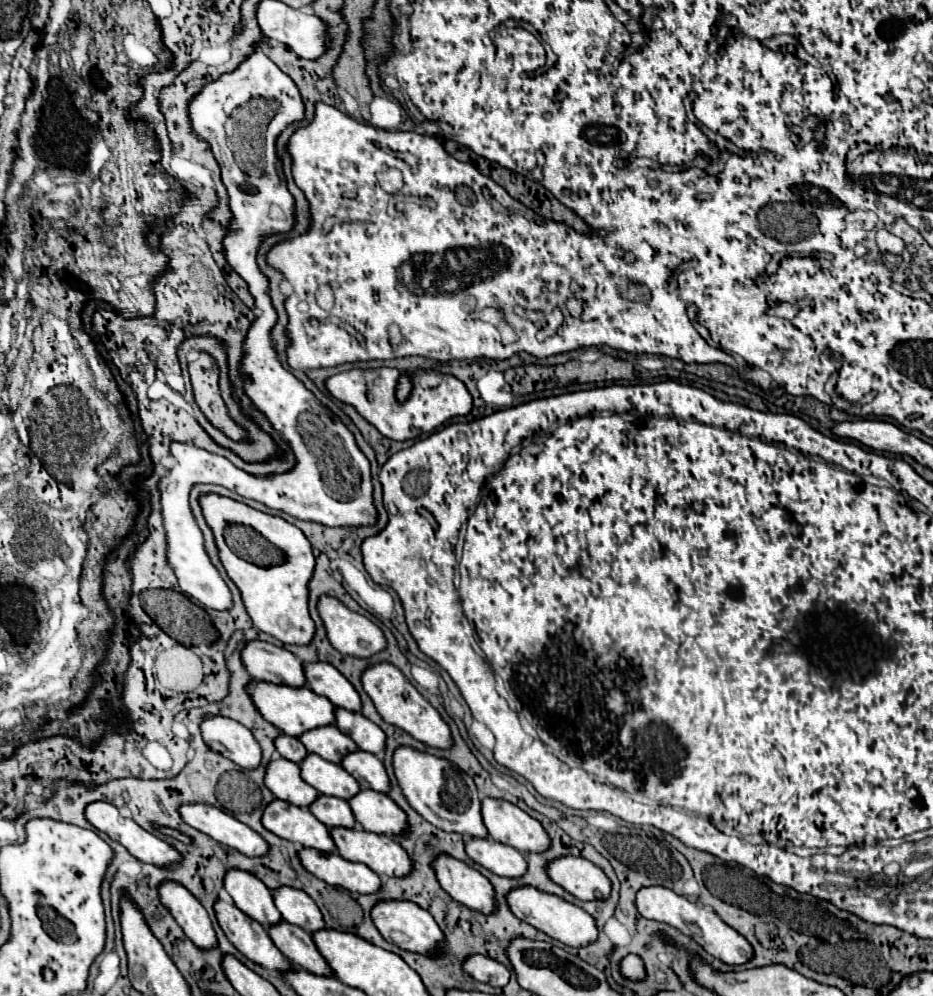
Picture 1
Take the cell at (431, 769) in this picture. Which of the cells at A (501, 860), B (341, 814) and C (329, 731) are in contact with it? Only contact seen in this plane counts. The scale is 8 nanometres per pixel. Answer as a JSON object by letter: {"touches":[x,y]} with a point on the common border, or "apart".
{"A":{"touches":[476,836]},"B":"apart","C":"apart"}

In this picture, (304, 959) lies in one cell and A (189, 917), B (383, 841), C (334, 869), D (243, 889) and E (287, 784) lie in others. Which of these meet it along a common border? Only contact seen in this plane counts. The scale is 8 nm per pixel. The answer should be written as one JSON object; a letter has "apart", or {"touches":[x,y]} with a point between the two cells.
{"A":"apart","B":"apart","C":"apart","D":{"touches":[274,923]},"E":"apart"}

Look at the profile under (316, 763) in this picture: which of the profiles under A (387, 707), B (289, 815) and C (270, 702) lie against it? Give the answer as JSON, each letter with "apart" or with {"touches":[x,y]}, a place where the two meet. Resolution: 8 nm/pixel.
{"A":"apart","B":"apart","C":"apart"}

